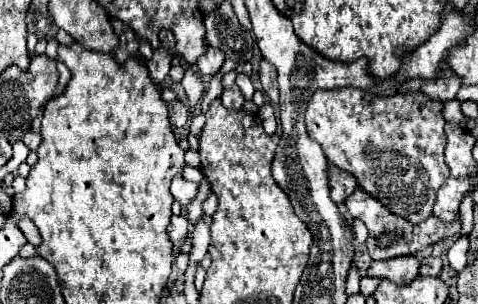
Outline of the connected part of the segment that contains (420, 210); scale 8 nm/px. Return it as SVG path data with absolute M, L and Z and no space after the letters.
M339 89L339 91L315 91L311 97L305 123L309 137L315 139L327 157L327 161L351 171L357 177L359 187L363 187L369 195L379 199L399 217L409 219L411 223L421 223L431 215L431 207L435 201L437 189L449 177L449 167L443 161L445 149L445 119L441 115L441 101L429 99L421 91L413 93L397 93L391 97L379 97L373 93L365 93L359 89Z

